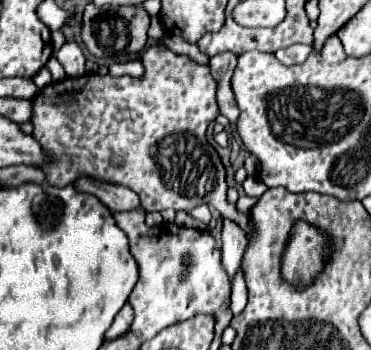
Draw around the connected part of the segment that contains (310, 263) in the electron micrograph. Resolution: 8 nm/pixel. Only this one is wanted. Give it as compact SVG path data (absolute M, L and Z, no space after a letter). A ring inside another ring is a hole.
M298 220L290 234L290 244L284 252L282 260L282 276L296 284L298 288L308 286L314 282L314 276L324 268L322 262L326 262L328 252L328 240L322 236L314 226L303 220Z

